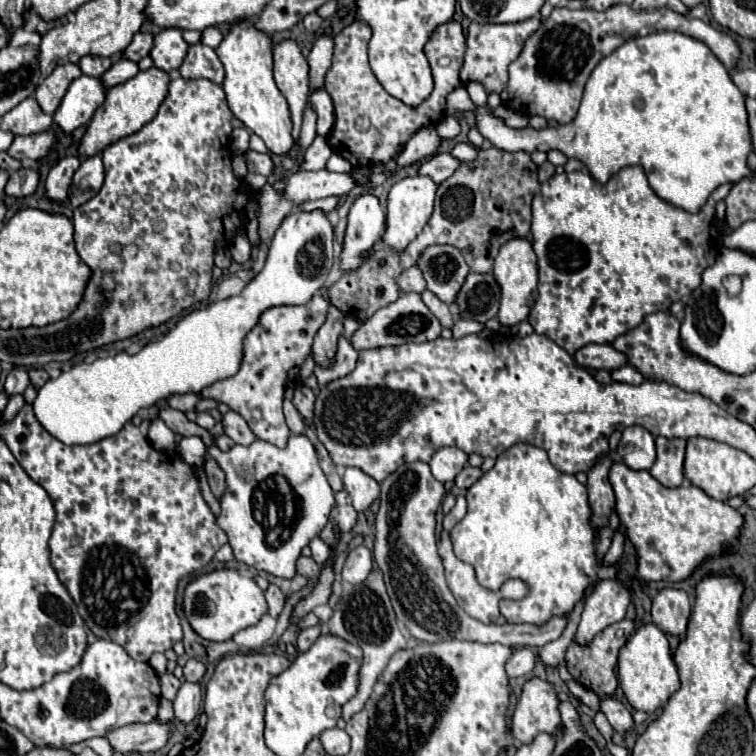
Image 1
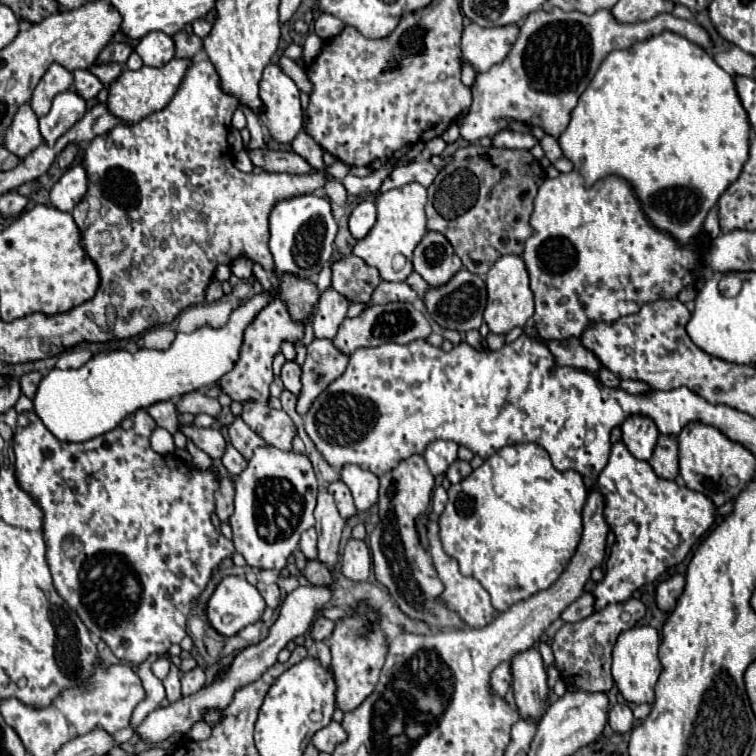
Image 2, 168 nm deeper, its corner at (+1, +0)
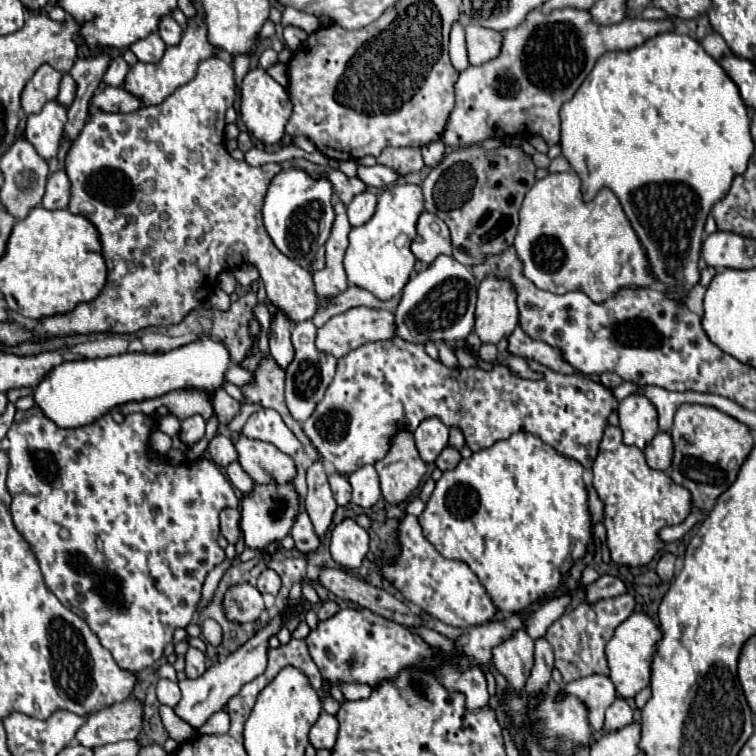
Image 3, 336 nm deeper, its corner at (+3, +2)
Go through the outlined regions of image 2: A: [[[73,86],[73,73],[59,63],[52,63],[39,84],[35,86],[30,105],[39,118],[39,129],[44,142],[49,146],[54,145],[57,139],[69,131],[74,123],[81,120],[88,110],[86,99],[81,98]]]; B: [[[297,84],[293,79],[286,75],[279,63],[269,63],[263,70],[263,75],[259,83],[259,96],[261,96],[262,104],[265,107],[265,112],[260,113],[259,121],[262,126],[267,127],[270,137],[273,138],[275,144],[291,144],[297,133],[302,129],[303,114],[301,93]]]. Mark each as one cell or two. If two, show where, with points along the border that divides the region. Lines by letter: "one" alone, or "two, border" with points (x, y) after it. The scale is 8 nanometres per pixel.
A: two, border (72, 88), (60, 92), (52, 100), (48, 111), (39, 118)
B: one

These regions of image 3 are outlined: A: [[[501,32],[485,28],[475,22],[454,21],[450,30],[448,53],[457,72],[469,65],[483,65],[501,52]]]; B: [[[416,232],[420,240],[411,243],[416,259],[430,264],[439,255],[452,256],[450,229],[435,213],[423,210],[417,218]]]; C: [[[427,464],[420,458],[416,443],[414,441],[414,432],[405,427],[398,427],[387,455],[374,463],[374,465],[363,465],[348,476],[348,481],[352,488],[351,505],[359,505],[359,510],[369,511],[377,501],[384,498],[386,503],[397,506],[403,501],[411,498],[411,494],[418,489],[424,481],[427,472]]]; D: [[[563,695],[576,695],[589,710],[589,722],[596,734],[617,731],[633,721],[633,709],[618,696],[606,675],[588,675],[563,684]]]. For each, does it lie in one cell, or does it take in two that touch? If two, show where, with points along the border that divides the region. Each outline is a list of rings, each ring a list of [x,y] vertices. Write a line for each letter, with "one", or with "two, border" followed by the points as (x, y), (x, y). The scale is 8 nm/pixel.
A: two, border (465, 23), (463, 26), (465, 47), (470, 64)
B: one
C: two, border (374, 465), (378, 474), (382, 497)
D: two, border (617, 695), (604, 711), (601, 732)

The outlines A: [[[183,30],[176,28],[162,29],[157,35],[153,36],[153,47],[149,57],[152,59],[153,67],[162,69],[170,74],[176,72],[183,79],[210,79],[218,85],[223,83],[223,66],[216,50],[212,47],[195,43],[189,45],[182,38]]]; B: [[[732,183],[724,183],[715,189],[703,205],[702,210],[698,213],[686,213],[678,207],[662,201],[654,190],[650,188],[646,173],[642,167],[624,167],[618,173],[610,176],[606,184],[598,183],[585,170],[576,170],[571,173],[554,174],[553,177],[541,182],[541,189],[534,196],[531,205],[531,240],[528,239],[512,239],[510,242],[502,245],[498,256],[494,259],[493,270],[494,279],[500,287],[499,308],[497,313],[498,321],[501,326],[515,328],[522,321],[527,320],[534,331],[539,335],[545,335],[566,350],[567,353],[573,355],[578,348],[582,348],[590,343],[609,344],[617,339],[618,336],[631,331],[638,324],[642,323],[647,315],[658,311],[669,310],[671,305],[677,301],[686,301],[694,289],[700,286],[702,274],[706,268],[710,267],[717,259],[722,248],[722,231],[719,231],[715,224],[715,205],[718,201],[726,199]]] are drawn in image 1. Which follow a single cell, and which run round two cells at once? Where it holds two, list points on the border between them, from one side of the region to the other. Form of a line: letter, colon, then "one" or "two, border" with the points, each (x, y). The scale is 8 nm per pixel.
A: two, border (189, 45), (183, 58), (176, 71)
B: two, border (531, 240), (531, 248), (537, 264), (537, 289), (536, 297), (527, 315), (527, 319)

